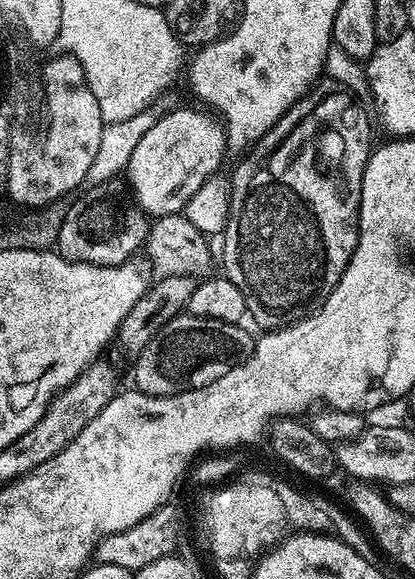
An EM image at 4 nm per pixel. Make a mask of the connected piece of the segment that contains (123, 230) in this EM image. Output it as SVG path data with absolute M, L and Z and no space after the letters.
M115 178L87 187L82 194L70 209L65 209L56 241L58 255L81 264L127 263L133 257L130 255L147 243L152 227L146 212L135 200L131 185L125 179Z

